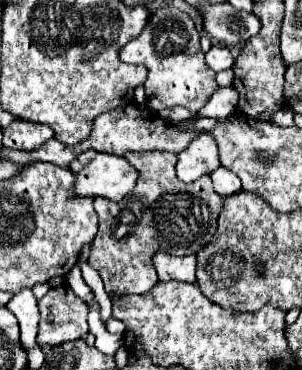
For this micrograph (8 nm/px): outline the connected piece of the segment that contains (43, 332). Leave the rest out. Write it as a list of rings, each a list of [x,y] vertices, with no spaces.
[[[57,286],[51,288],[47,292],[47,296],[43,296],[39,300],[39,312],[41,312],[41,320],[39,320],[39,334],[37,334],[37,344],[41,348],[51,348],[63,342],[71,342],[71,340],[79,340],[83,338],[89,330],[87,330],[87,304],[67,286]]]

